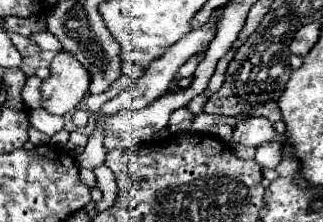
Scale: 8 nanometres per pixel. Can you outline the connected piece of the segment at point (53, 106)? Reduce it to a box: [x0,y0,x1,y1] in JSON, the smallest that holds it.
[42,50,90,116]

